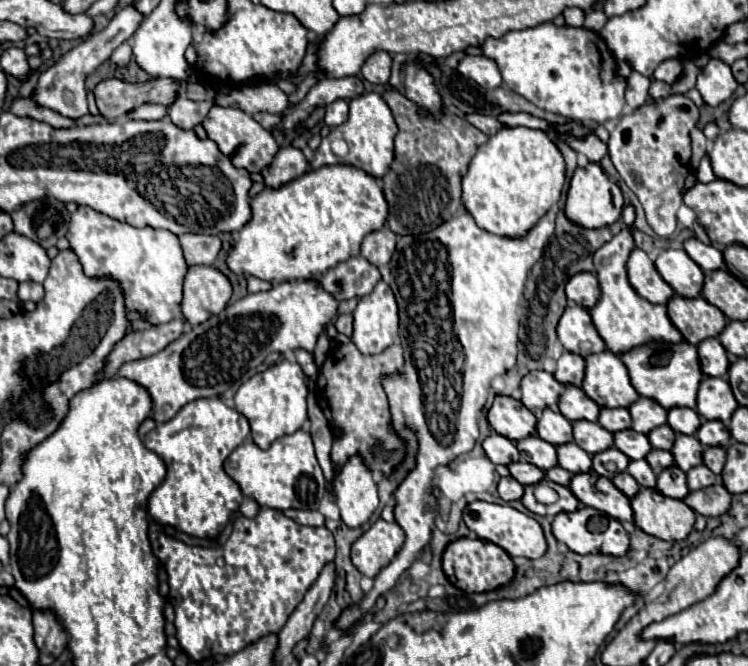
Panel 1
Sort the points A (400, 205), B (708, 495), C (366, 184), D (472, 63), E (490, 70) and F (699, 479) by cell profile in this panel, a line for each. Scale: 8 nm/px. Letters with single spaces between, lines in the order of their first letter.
A
B
C
D E
F

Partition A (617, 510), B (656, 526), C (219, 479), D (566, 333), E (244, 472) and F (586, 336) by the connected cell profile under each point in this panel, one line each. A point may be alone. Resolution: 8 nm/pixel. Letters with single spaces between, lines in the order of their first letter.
A
B
C
D F
E

